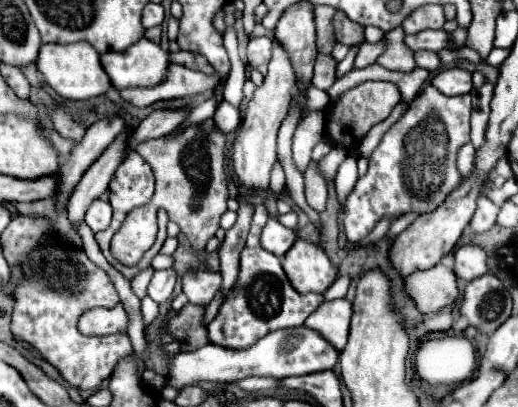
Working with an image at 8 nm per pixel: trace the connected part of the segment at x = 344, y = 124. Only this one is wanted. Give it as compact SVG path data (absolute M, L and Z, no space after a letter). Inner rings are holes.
M362 82L356 88L346 90L340 94L340 98L332 104L330 112L324 112L324 136L336 146L351 151L362 142L362 138L368 134L368 130L386 120L392 112L392 108L400 102L400 92L392 82Z

